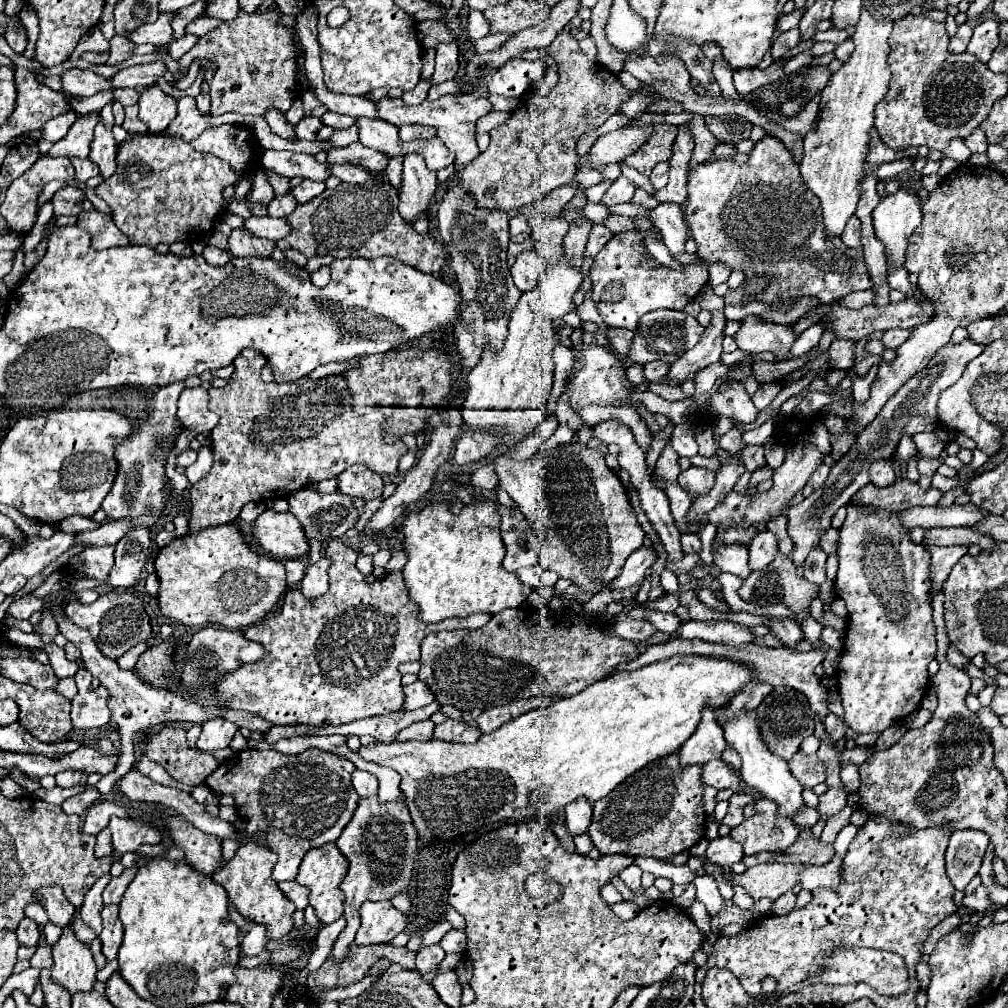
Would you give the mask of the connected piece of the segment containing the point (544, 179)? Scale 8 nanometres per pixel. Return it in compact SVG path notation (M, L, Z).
M559 32L557 38L549 46L549 54L559 66L557 86L549 92L549 96L537 96L535 100L513 110L511 118L505 124L491 130L489 132L489 136L491 136L489 148L485 152L481 152L477 156L477 160L473 164L469 164L461 174L461 186L467 192L471 192L471 196L475 196L479 208L509 212L509 210L515 210L517 206L531 204L531 202L547 196L551 190L555 190L559 186L565 186L577 172L575 144L577 144L579 136L599 128L611 114L619 112L621 100L625 100L631 94L629 90L625 90L619 84L619 80L613 72L609 72L601 64L593 64L581 52L577 40L571 34Z

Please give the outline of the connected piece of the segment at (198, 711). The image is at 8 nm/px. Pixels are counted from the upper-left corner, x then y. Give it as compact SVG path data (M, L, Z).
M53 604L53 616L57 618L59 632L61 632L71 644L75 644L75 646L79 648L81 658L83 658L83 662L85 662L85 668L87 668L93 676L97 676L99 682L111 692L111 700L109 700L109 702L111 702L111 712L113 712L111 718L113 718L115 724L119 726L121 746L123 746L123 748L121 748L121 754L123 754L123 756L119 756L119 762L117 762L117 766L115 766L115 772L105 774L105 776L97 782L97 788L101 790L101 794L111 792L111 788L115 786L115 782L117 782L119 778L123 778L123 776L131 770L131 764L133 764L131 734L137 732L137 730L141 730L141 728L149 728L149 726L155 726L155 724L167 722L167 720L187 720L187 722L199 724L199 722L203 722L203 720L207 720L207 718L211 718L211 716L217 716L217 714L229 718L229 720L235 722L239 728L243 728L243 726L249 728L251 732L261 732L261 734L263 734L263 732L269 732L269 730L273 728L271 722L263 720L261 716L251 716L251 712L243 712L243 710L229 710L229 712L205 710L205 708L201 708L201 706L197 706L197 704L191 704L191 702L187 702L187 700L181 700L175 692L161 690L161 688L151 688L151 686L145 684L135 672L119 670L119 666L117 666L115 660L103 656L103 654L99 652L99 648L95 646L95 642L91 640L91 634L89 634L87 630L77 628L77 626L75 626L73 622L69 622L67 618L61 618L61 610L59 610L57 604Z

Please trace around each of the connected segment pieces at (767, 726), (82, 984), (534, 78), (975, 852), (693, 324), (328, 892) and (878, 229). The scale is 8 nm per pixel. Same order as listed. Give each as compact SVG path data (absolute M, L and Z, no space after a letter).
M787 686L773 688L771 694L765 696L763 704L759 704L759 708L757 708L759 732L761 732L763 742L767 744L769 752L789 762L791 756L799 750L799 744L803 742L803 738L813 734L813 730L815 730L813 716L815 714L811 712L809 702L801 692L795 692L793 688L787 688Z
M69 928L63 930L63 936L53 946L53 960L55 964L51 968L51 980L63 986L71 996L75 992L93 990L97 968L89 944L81 944Z
M511 60L501 66L487 82L491 94L501 94L505 98L519 98L529 86L539 82L545 74L545 64L541 60Z
M953 830L945 852L945 860L947 860L947 874L957 890L963 890L977 874L987 844L989 836L985 832Z
M655 310L645 314L639 320L639 326L635 330L635 338L629 350L629 358L635 364L647 364L653 360L663 360L663 362L675 362L683 352L693 348L701 338L705 328L689 314L679 312L679 310Z
M335 842L323 844L319 848L311 848L311 852L307 852L307 856L299 866L297 882L305 884L311 890L309 904L315 908L315 914L321 918L323 924L331 924L343 914L343 892L339 888L343 876L347 876L347 858L343 856L343 852L335 848Z
M901 188L897 194L889 194L873 210L875 238L885 244L887 268L903 268L905 252L913 230L921 224L921 206L913 190Z

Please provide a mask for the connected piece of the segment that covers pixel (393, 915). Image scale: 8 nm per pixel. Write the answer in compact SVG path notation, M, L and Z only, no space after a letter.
M389 900L365 902L361 906L361 926L355 936L355 944L385 944L405 928L405 916L393 908Z

